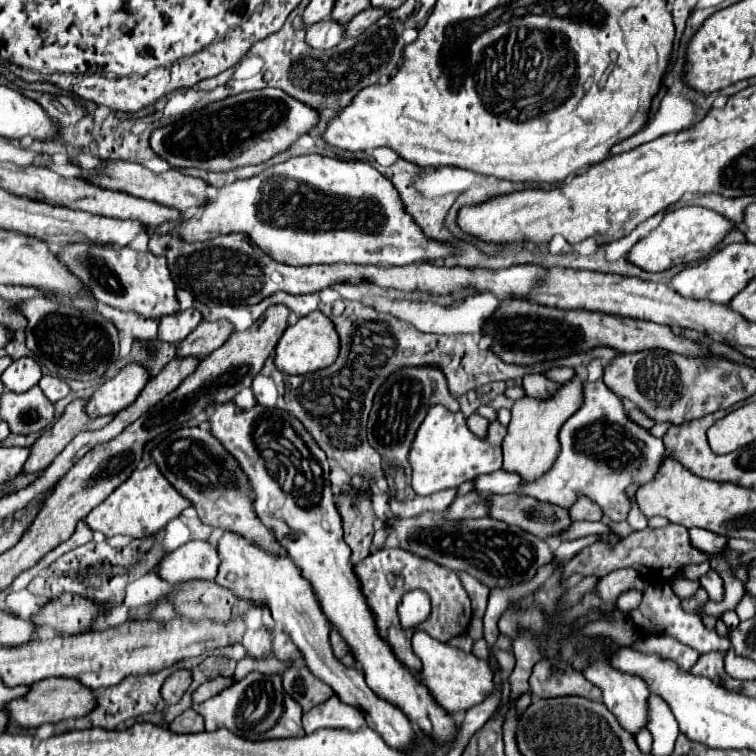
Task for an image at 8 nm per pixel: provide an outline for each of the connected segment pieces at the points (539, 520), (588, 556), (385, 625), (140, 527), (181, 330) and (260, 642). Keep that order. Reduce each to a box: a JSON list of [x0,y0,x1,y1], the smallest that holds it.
[[490,494,572,540],[562,524,710,582],[354,548,470,674],[84,462,190,538],[158,308,202,342],[242,628,272,660]]

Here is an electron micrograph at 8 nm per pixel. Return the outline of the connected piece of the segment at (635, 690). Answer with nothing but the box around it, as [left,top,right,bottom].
[584,654,650,736]

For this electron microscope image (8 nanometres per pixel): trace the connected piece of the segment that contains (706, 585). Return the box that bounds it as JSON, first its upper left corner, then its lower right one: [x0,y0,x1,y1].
[700,570,724,602]

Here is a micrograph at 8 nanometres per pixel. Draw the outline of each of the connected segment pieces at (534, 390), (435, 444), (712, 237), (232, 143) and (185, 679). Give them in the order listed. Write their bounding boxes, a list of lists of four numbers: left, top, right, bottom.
[[524,374,562,398],[410,406,506,496],[626,206,732,272],[150,88,318,170],[162,670,192,704]]

